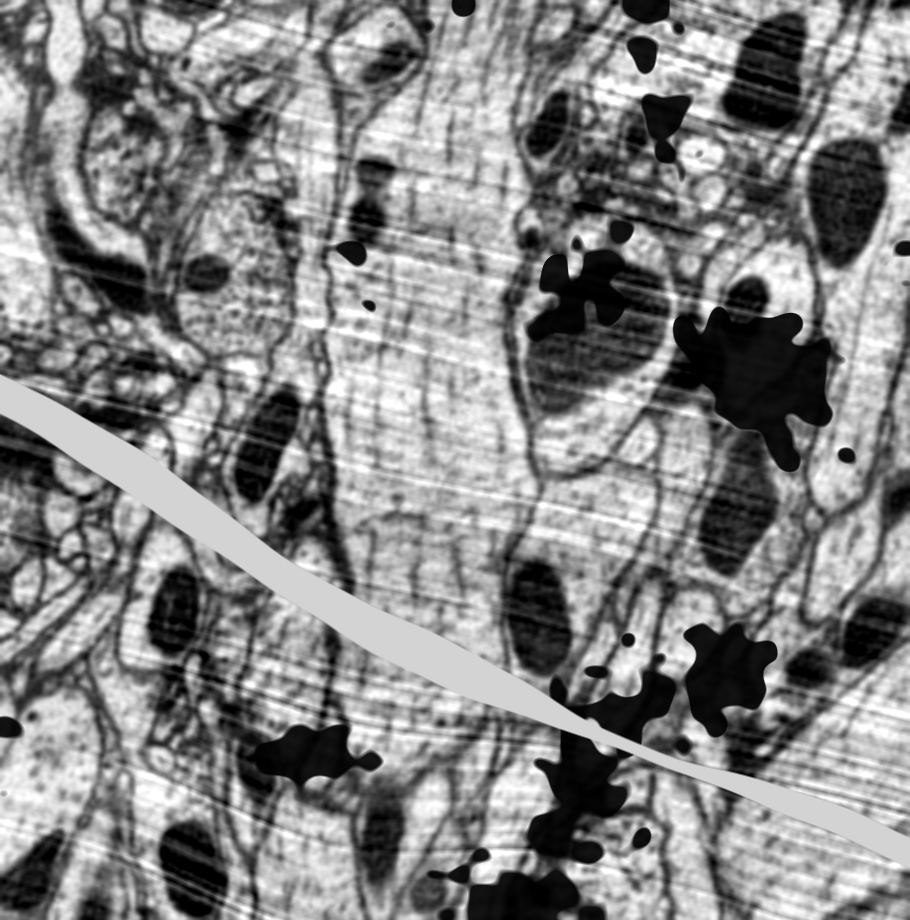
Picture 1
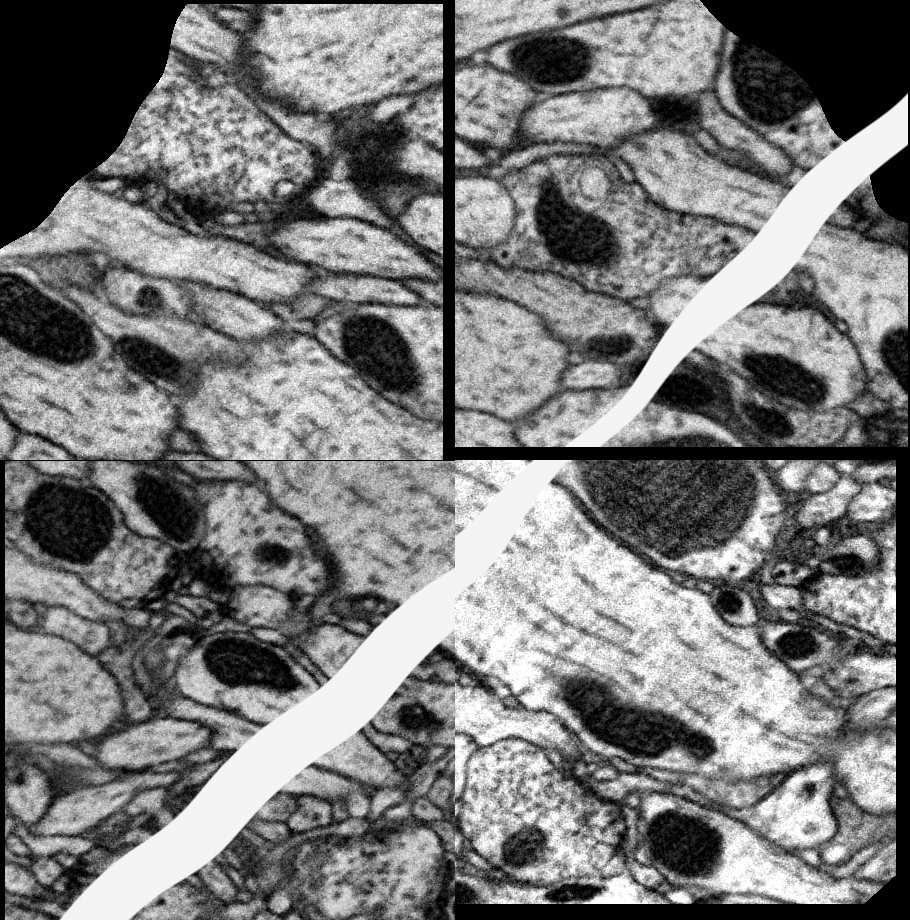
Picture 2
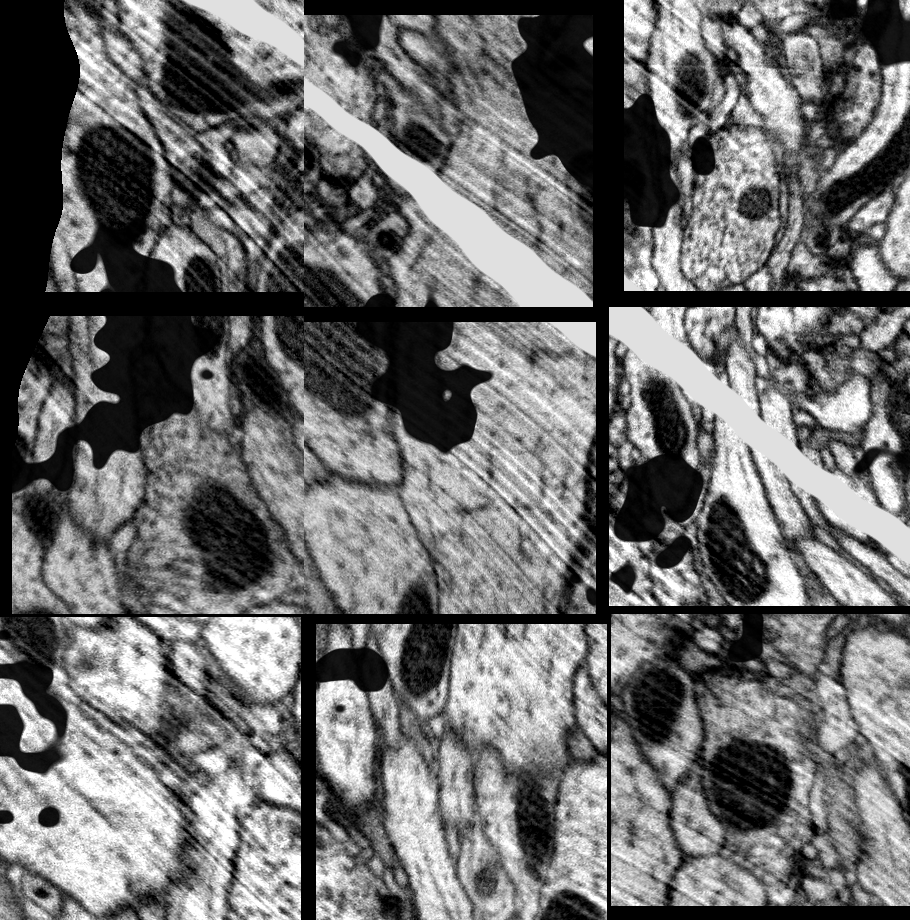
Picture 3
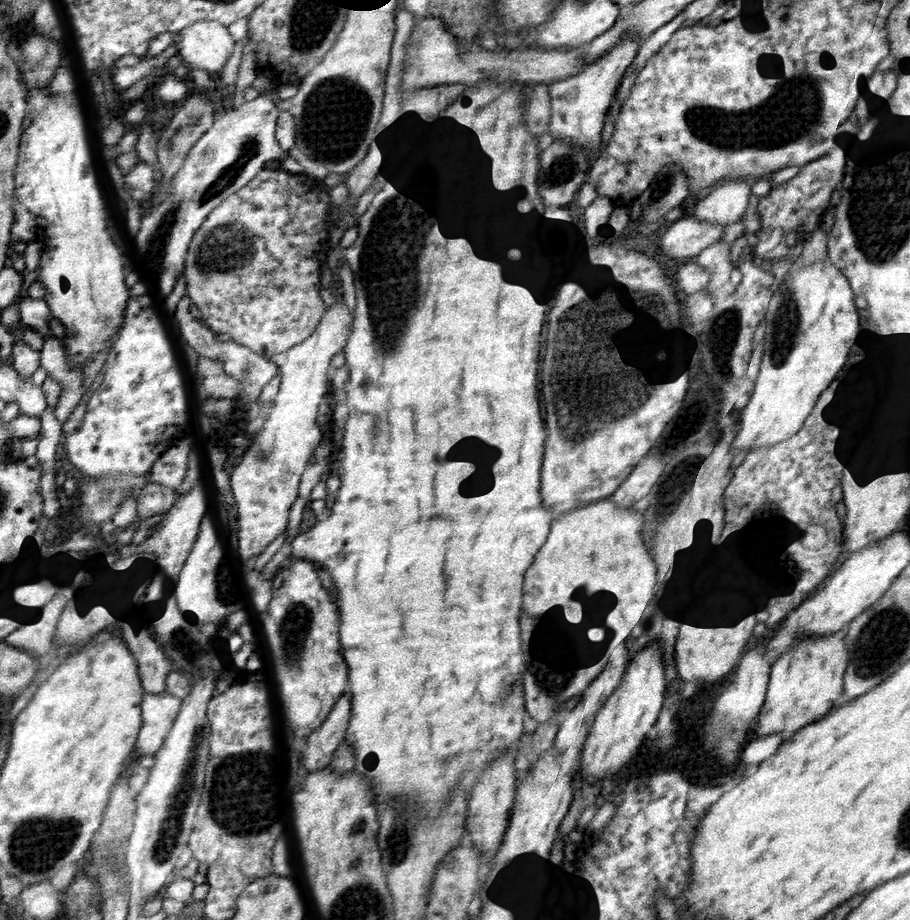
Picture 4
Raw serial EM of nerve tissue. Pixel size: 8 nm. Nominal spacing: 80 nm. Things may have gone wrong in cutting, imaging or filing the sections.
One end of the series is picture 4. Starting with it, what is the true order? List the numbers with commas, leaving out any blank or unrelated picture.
4, 2, 3, 1

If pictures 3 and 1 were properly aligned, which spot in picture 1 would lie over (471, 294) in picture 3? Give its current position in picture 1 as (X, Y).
(455, 287)

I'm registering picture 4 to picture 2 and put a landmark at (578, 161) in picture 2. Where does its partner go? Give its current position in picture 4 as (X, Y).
(822, 559)

